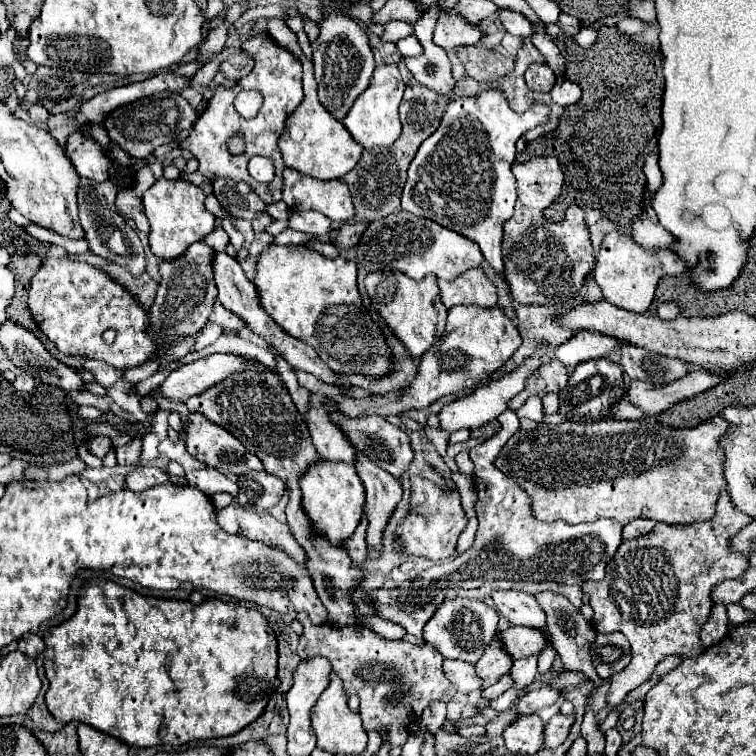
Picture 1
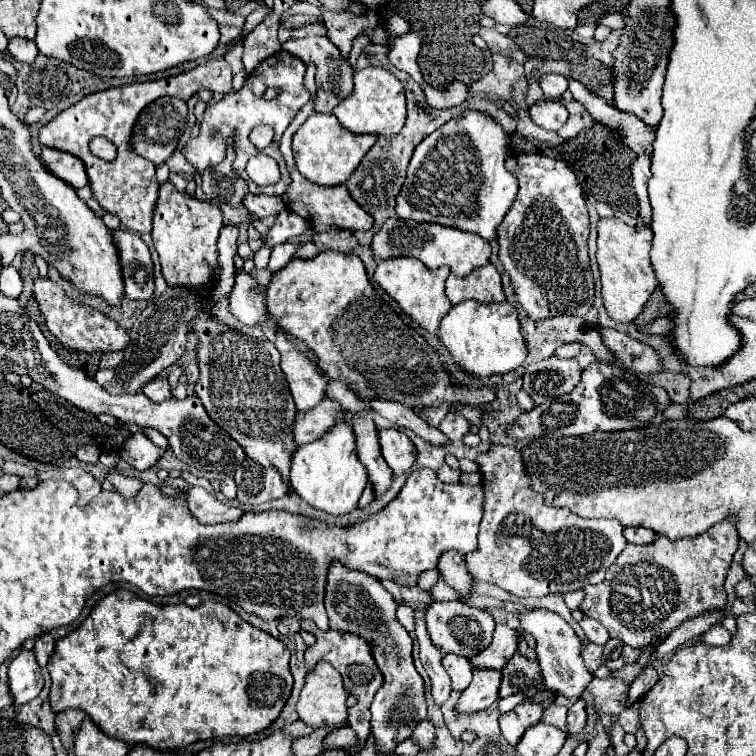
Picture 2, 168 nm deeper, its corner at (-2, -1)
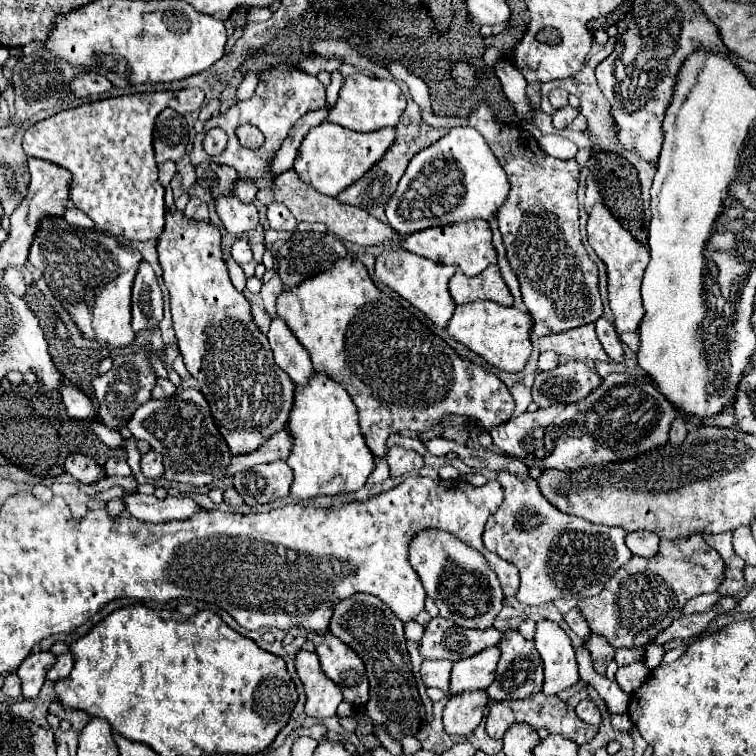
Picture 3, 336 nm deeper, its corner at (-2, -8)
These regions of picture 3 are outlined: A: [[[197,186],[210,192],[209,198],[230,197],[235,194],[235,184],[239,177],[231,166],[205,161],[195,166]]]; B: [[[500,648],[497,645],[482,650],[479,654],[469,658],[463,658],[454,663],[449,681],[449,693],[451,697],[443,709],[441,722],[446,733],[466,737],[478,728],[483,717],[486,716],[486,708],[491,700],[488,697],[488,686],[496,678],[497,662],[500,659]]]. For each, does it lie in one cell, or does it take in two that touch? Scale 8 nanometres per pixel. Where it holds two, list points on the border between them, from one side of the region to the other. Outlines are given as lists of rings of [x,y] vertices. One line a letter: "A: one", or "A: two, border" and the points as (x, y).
A: one
B: two, border (486, 689), (470, 689), (451, 695)

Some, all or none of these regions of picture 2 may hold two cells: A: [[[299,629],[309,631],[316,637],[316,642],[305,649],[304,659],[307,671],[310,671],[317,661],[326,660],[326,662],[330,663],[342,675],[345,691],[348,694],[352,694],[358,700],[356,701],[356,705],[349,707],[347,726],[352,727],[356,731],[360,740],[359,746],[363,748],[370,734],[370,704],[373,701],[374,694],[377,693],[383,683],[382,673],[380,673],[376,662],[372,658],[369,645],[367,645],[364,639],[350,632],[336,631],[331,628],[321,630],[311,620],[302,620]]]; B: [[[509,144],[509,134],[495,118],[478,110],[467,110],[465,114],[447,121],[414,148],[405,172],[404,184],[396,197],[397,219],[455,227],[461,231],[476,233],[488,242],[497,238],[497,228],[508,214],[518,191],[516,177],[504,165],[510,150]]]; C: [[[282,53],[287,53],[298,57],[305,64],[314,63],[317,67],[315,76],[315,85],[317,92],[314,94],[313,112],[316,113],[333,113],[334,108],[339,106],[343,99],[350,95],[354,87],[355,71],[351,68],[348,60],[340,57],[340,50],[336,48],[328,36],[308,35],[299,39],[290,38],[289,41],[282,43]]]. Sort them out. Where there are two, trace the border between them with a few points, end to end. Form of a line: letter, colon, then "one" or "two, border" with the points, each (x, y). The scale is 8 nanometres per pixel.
A: one
B: one
C: one

